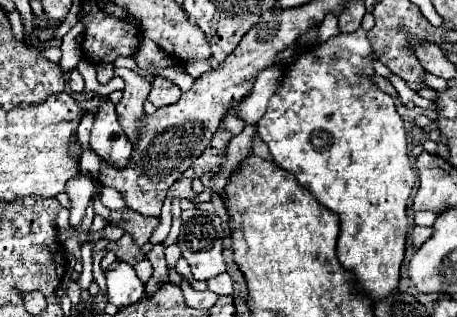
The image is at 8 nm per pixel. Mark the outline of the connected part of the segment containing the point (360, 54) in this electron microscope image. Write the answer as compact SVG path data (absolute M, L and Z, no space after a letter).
M358 29L356 33L348 33L348 35L336 35L336 37L330 37L326 43L320 43L316 45L312 51L300 55L296 59L296 63L286 71L286 75L282 77L282 85L280 89L276 91L276 95L270 99L268 103L268 111L266 115L260 119L258 123L258 135L260 139L268 145L274 161L284 167L286 171L294 171L294 177L298 179L298 183L302 187L306 187L308 191L314 193L314 197L326 205L330 211L334 211L338 217L340 217L340 235L338 235L338 245L336 245L336 253L338 253L338 261L344 269L352 271L354 273L354 279L356 279L356 289L360 289L362 293L366 293L372 301L384 301L388 299L394 291L398 291L398 281L400 281L400 267L402 267L402 261L404 261L404 249L406 249L406 235L408 235L408 229L410 229L410 223L408 223L408 199L410 199L410 193L412 193L412 187L416 183L416 171L412 167L412 161L408 157L408 141L406 141L406 129L404 129L404 123L402 123L402 117L398 115L396 107L394 107L394 99L386 93L382 93L372 77L374 77L374 67L372 67L372 61L370 61L370 53L372 53L372 47L370 47L370 41L366 39L366 31L364 29Z

